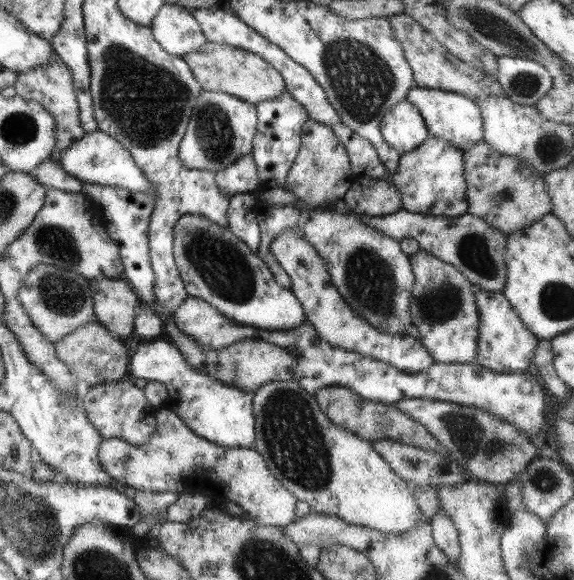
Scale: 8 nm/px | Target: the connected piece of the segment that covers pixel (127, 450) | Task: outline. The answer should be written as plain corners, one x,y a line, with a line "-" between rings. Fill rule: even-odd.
162,407
156,411
157,427
152,435
141,445
129,445
124,439
103,439
100,443
98,458
105,473
113,479
124,482
137,490
163,493
173,491
191,491
209,499
221,506
225,501
233,501
243,508
245,515
253,521
265,526
285,527
296,521
296,503
298,499
268,470
262,455
253,448
221,447
195,435
188,425
183,423
173,411

